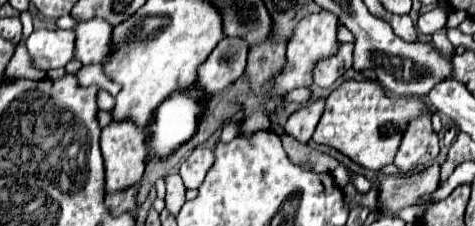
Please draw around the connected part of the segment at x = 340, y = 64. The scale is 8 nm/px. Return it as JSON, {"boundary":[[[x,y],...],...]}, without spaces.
{"boundary":[[[338,42],[336,54],[322,58],[314,68],[314,82],[322,88],[332,86],[352,66],[352,48],[346,42]]]}

